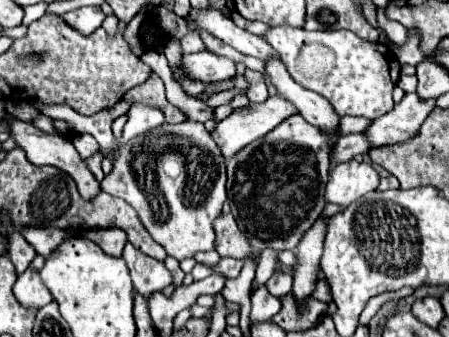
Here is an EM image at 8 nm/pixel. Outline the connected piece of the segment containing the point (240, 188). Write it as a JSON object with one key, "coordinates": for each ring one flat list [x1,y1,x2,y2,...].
{"coordinates":[[292,114,260,144,242,148,226,162,228,202,238,228,254,250,296,250,302,236,326,206,324,186,330,170,330,138,310,126,300,114]]}

